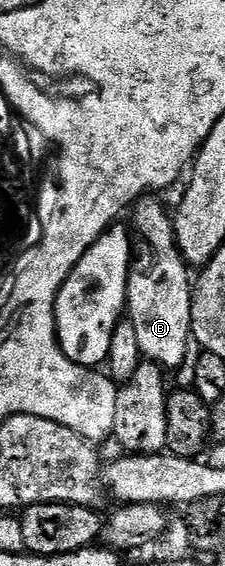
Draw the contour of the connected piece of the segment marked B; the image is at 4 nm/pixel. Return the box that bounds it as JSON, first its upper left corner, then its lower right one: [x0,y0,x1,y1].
[126,198,194,370]

